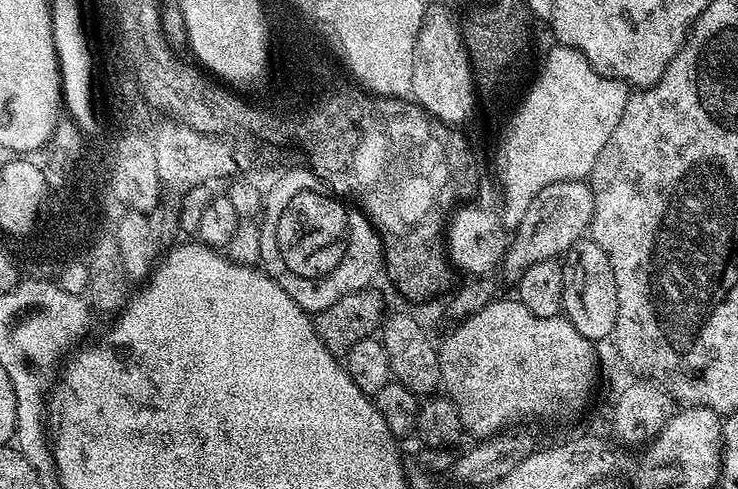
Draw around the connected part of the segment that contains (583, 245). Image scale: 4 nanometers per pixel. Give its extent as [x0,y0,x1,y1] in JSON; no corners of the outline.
[562,238,616,342]

